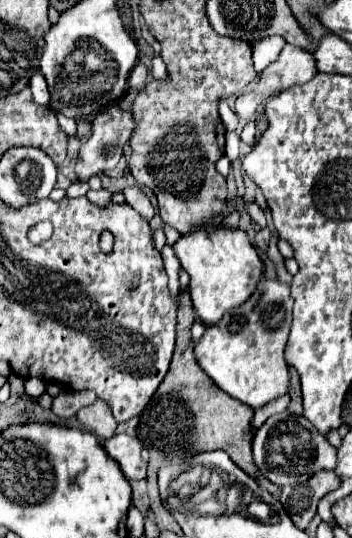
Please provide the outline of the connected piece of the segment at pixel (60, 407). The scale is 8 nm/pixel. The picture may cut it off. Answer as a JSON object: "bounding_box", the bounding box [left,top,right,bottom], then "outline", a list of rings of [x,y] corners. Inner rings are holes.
{"bounding_box":[53,391,97,417],"outline":[[[81,391],[75,395],[63,395],[61,393],[59,397],[53,399],[53,413],[57,417],[73,417],[85,405],[93,405],[93,401],[97,401],[97,395],[89,393],[89,391]]]}

